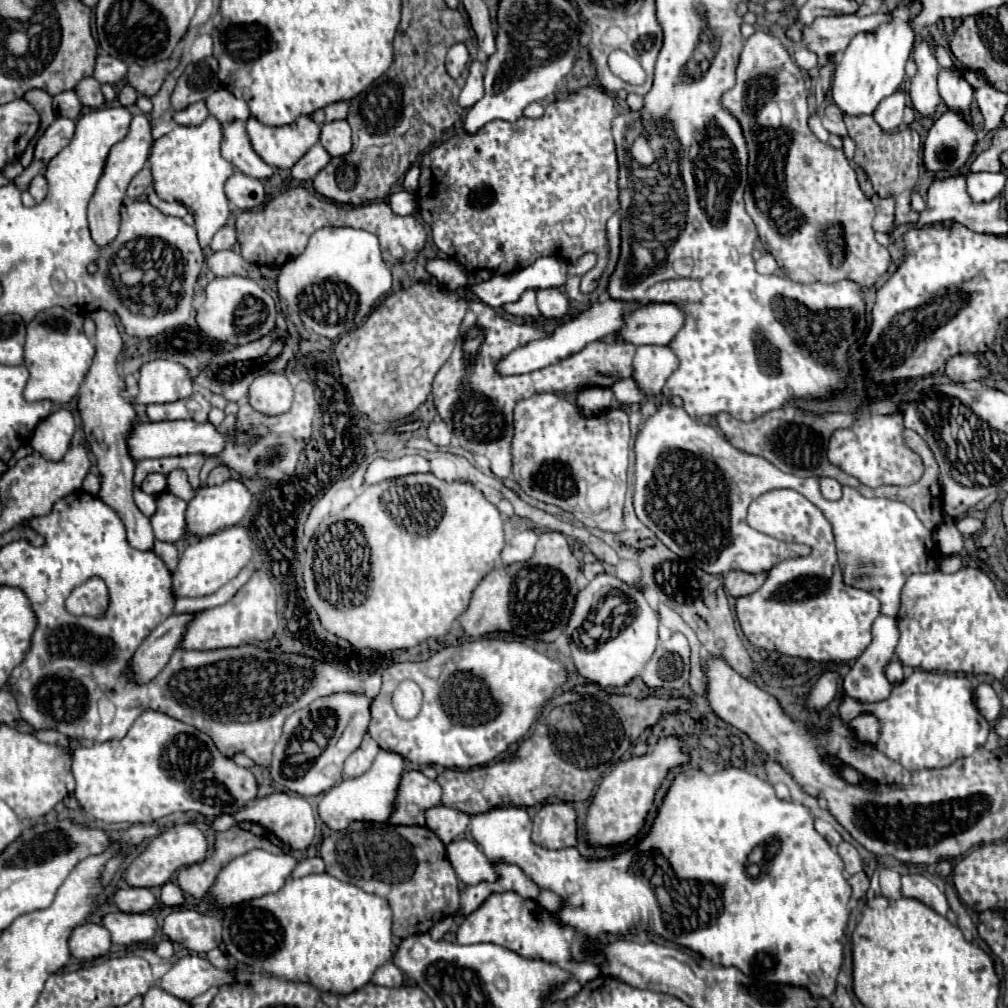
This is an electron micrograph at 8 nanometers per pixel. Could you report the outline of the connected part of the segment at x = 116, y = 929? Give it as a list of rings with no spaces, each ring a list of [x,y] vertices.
[[[114,912],[104,916],[104,928],[112,934],[114,944],[132,944],[132,942],[148,942],[156,936],[158,924],[152,914],[126,914]]]

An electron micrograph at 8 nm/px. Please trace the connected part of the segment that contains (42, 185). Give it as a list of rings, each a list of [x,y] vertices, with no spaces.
[[[38,174],[38,176],[32,180],[28,192],[30,192],[32,198],[36,200],[36,204],[40,204],[40,202],[46,198],[46,180],[44,180],[42,174]]]

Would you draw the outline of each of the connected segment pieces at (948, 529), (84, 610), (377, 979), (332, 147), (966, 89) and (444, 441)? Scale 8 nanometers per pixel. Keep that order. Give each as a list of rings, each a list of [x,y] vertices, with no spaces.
[[[944,520],[936,528],[934,538],[936,538],[936,544],[938,544],[940,552],[944,552],[944,554],[958,554],[962,550],[962,544],[964,544],[960,532],[956,530],[954,520]]]
[[[90,578],[66,600],[66,610],[74,616],[100,616],[108,606],[108,590],[100,578]]]
[[[388,962],[388,964],[384,964],[384,966],[374,974],[372,982],[378,984],[378,986],[398,988],[398,986],[402,986],[402,972],[400,972],[392,962]]]
[[[336,120],[322,126],[320,144],[328,150],[330,156],[344,156],[352,148],[350,126],[346,120]]]
[[[940,70],[938,76],[938,92],[948,110],[962,116],[964,122],[972,122],[970,104],[974,100],[974,90],[968,86],[964,78],[958,76],[958,70]]]
[[[432,422],[432,424],[428,426],[428,438],[430,438],[436,446],[446,448],[446,446],[450,444],[450,440],[452,440],[452,430],[448,430],[448,426],[446,426],[444,422],[440,422],[440,424]]]

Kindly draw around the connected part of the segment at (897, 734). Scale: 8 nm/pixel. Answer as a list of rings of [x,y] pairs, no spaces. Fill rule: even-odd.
[[[914,670],[910,678],[894,684],[888,700],[878,702],[876,706],[860,706],[860,702],[852,702],[848,696],[840,702],[840,718],[844,722],[850,722],[864,710],[872,710],[882,724],[876,748],[900,762],[906,770],[950,766],[954,760],[970,756],[976,746],[982,746],[988,740],[990,726],[974,704],[972,682],[962,674]]]

